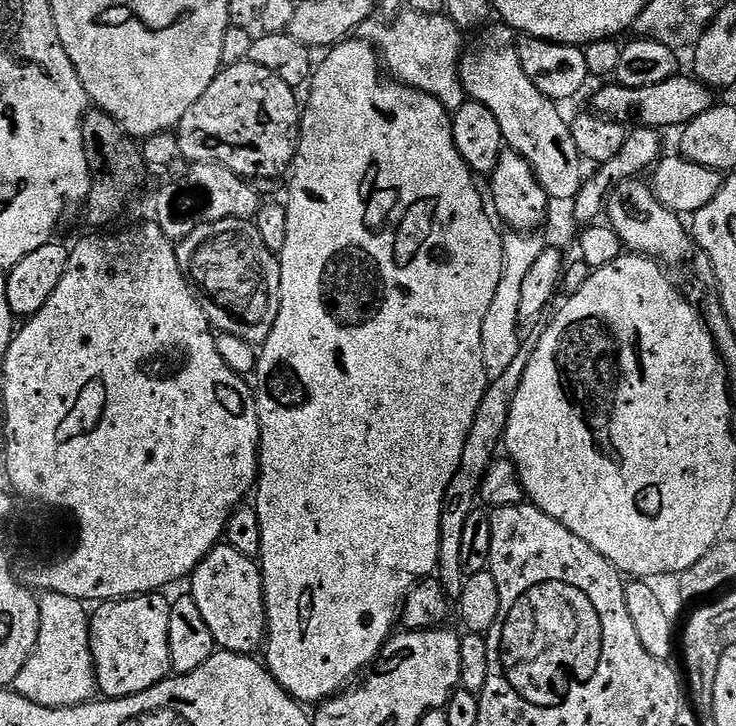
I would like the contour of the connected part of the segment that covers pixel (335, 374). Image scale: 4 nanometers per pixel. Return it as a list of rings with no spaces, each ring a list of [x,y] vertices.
[[[363,38],[341,40],[339,44],[327,49],[325,56],[328,57],[321,64],[319,61],[315,65],[310,87],[307,89],[307,92],[309,91],[308,104],[306,100],[302,108],[300,141],[296,147],[296,158],[293,160],[290,169],[292,181],[288,184],[288,200],[286,199],[288,209],[286,246],[282,246],[282,250],[278,253],[280,261],[278,318],[274,322],[274,330],[270,330],[270,338],[266,338],[266,342],[259,349],[254,373],[256,409],[260,419],[260,470],[254,489],[254,497],[256,496],[254,507],[258,514],[258,522],[262,526],[262,550],[258,557],[258,563],[264,577],[264,609],[268,615],[268,630],[266,643],[262,648],[262,656],[266,661],[268,671],[272,673],[272,677],[285,688],[288,695],[305,706],[316,706],[335,696],[345,685],[355,681],[365,669],[376,663],[376,657],[384,649],[384,644],[397,631],[404,600],[408,596],[409,590],[437,571],[440,563],[442,502],[446,498],[446,486],[450,486],[450,478],[454,478],[454,474],[458,470],[462,458],[462,446],[466,446],[466,434],[470,434],[470,426],[474,426],[474,414],[478,414],[478,406],[482,406],[482,394],[487,390],[490,379],[486,374],[486,366],[482,362],[482,322],[486,322],[486,310],[490,310],[490,302],[494,302],[494,294],[498,294],[498,282],[502,282],[502,270],[504,269],[504,236],[502,232],[496,229],[497,221],[490,215],[489,209],[484,209],[486,200],[485,197],[484,200],[480,197],[480,192],[476,189],[475,182],[472,181],[474,179],[472,169],[468,167],[468,163],[462,158],[462,154],[458,154],[458,146],[454,142],[454,134],[452,133],[452,118],[449,109],[444,108],[442,102],[438,102],[438,98],[420,92],[417,88],[401,84],[400,81],[385,75],[382,71],[382,61],[376,49]]]

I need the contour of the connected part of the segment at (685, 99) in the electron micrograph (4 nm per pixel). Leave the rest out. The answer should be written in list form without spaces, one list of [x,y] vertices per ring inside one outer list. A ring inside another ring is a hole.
[[[678,74],[666,82],[658,82],[654,86],[622,86],[615,82],[608,82],[604,89],[596,96],[595,111],[610,120],[631,126],[632,128],[676,128],[694,122],[698,114],[706,114],[713,108],[713,89],[697,80],[691,74]]]

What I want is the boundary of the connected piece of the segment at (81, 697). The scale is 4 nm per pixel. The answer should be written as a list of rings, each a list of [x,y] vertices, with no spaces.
[[[45,591],[43,595],[39,597],[38,642],[30,658],[26,658],[26,666],[22,666],[18,674],[14,691],[47,708],[73,708],[89,703],[98,692],[90,654],[89,609],[84,609],[87,608],[85,601],[75,600],[66,594]]]

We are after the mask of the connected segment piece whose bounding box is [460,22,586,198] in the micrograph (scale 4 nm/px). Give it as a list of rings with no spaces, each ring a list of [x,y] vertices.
[[[503,22],[485,27],[476,41],[465,47],[460,58],[460,81],[468,100],[476,100],[490,114],[498,126],[502,126],[505,145],[518,153],[532,167],[536,181],[549,194],[561,192],[567,198],[575,197],[576,191],[586,179],[585,161],[578,146],[574,146],[574,134],[569,121],[559,112],[557,101],[546,98],[522,70],[518,58],[518,36]]]

